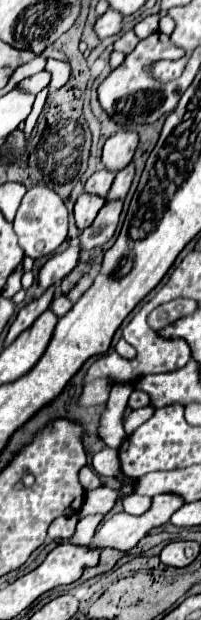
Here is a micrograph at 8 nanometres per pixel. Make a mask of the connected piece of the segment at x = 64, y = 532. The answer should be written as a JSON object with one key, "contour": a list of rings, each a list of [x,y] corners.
{"contour":[[[71,515],[69,518],[57,518],[53,520],[53,524],[49,526],[49,538],[61,538],[61,540],[69,540],[75,534],[75,519],[77,515]]]}

